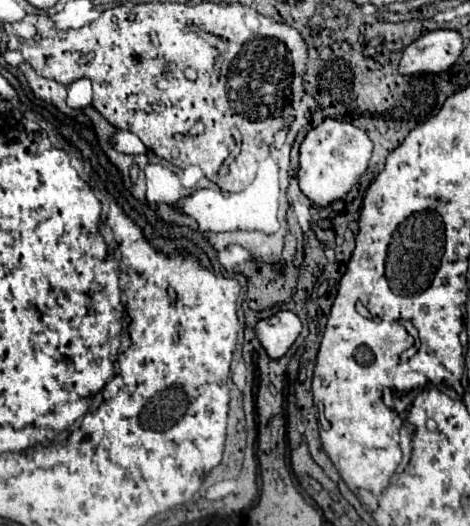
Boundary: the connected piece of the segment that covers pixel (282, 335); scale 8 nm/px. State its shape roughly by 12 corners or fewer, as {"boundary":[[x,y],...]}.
{"boundary":[[290,310],[256,324],[270,358],[288,352],[302,330]]}

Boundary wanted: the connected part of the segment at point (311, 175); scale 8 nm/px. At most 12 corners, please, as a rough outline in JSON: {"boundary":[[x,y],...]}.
{"boundary":[[324,118],[300,144],[298,186],[316,206],[344,198],[372,140]]}

